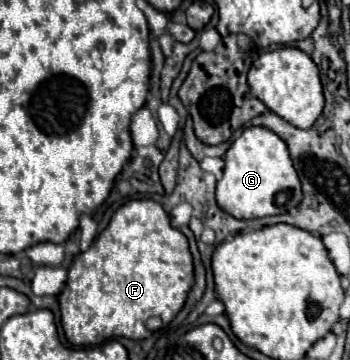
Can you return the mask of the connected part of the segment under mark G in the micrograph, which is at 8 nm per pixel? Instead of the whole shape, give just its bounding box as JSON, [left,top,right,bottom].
[218,127,302,219]

